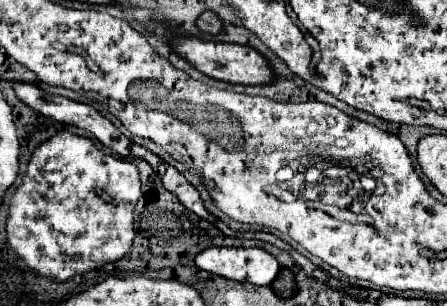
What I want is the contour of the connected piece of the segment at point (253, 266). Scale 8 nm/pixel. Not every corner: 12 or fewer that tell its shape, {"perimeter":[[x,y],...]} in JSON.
{"perimeter":[[206,248],[200,270],[268,286],[280,270],[262,248]]}

